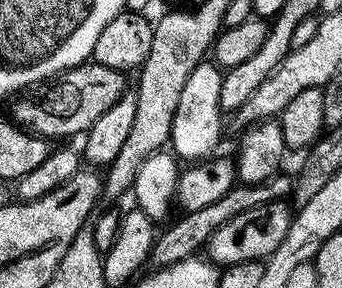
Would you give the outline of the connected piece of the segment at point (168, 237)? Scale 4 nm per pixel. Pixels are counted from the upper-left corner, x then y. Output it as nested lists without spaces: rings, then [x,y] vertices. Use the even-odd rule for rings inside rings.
[[[279,174],[259,184],[239,183],[230,188],[228,194],[224,194],[224,198],[212,202],[212,206],[204,206],[195,212],[179,215],[179,220],[171,228],[166,228],[163,232],[161,229],[157,233],[154,248],[150,252],[149,263],[154,264],[155,269],[167,268],[170,264],[188,259],[189,256],[198,256],[201,248],[203,251],[209,245],[212,234],[216,234],[216,230],[220,230],[220,226],[224,226],[224,222],[228,222],[228,218],[236,218],[236,214],[244,214],[244,210],[252,210],[256,206],[264,206],[268,202],[286,200],[293,193],[294,182],[293,175]]]

